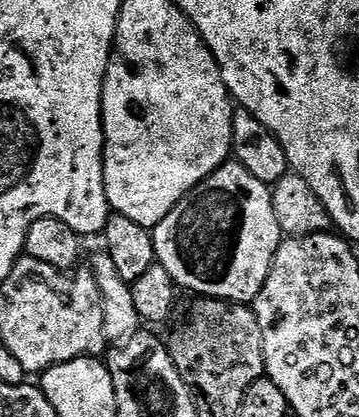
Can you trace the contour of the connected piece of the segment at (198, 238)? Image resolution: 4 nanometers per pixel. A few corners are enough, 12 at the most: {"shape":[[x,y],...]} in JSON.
{"shape":[[233,160],[152,233],[183,291],[247,304],[284,240]]}

